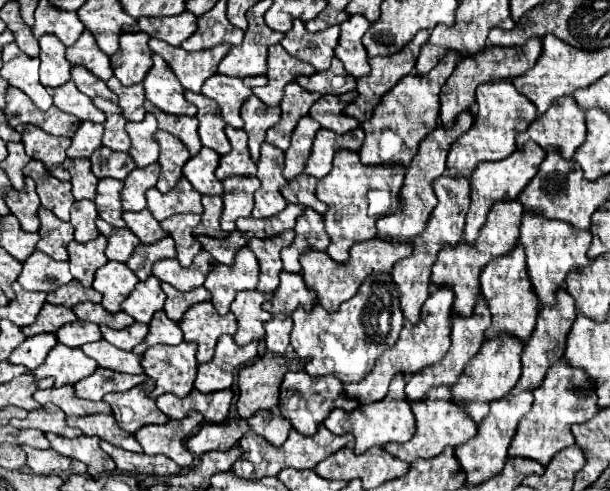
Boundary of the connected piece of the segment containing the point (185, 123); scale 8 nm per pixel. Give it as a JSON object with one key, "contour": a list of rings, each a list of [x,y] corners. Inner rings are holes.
{"contour":[[[148,100],[144,102],[144,108],[146,108],[150,114],[156,116],[158,128],[160,128],[160,130],[166,130],[166,132],[170,132],[170,134],[174,134],[174,136],[178,136],[178,138],[186,144],[186,148],[188,148],[188,152],[190,152],[192,156],[202,148],[200,138],[198,138],[198,132],[196,132],[196,130],[198,130],[198,120],[196,120],[196,118],[166,114],[166,112],[162,112],[160,108],[156,108],[154,104],[150,104]]]}

